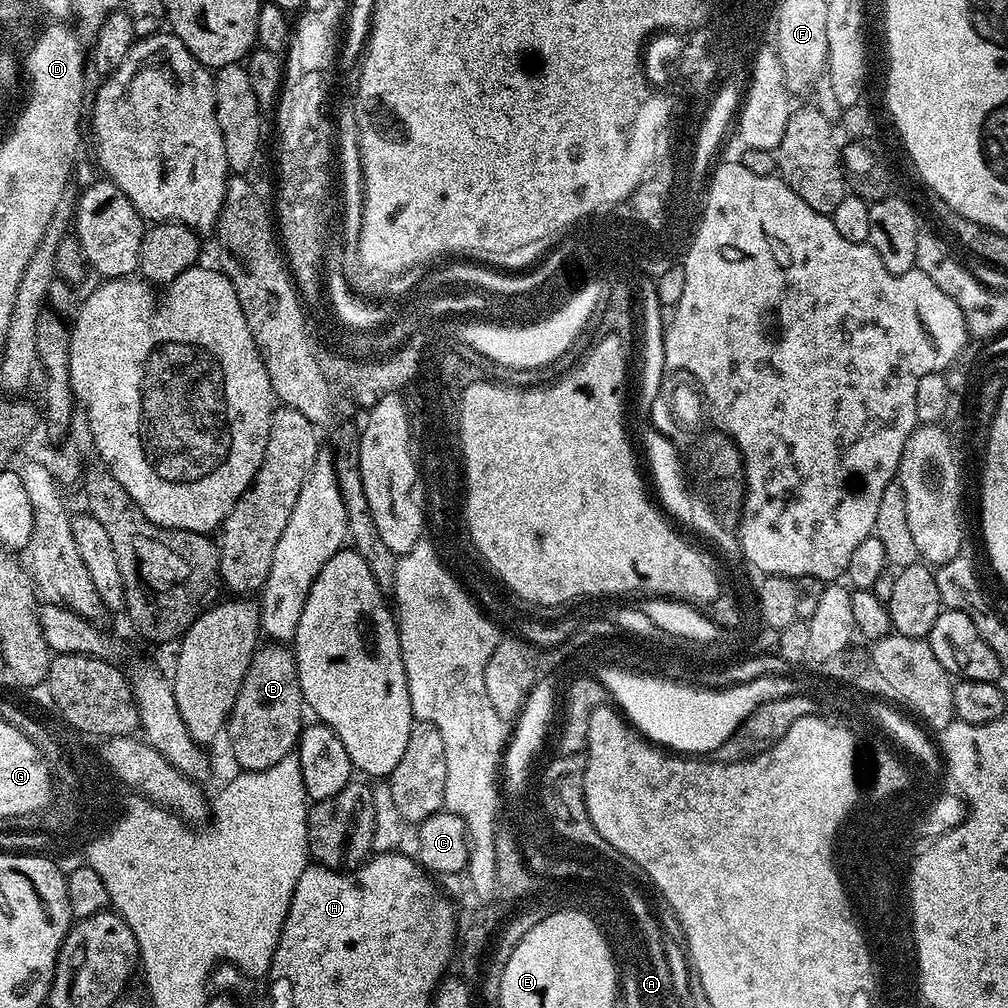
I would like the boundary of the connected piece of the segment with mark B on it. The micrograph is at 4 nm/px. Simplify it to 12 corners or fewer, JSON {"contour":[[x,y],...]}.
{"contour":[[261,643],[226,725],[235,767],[270,770],[300,743],[295,651]]}

